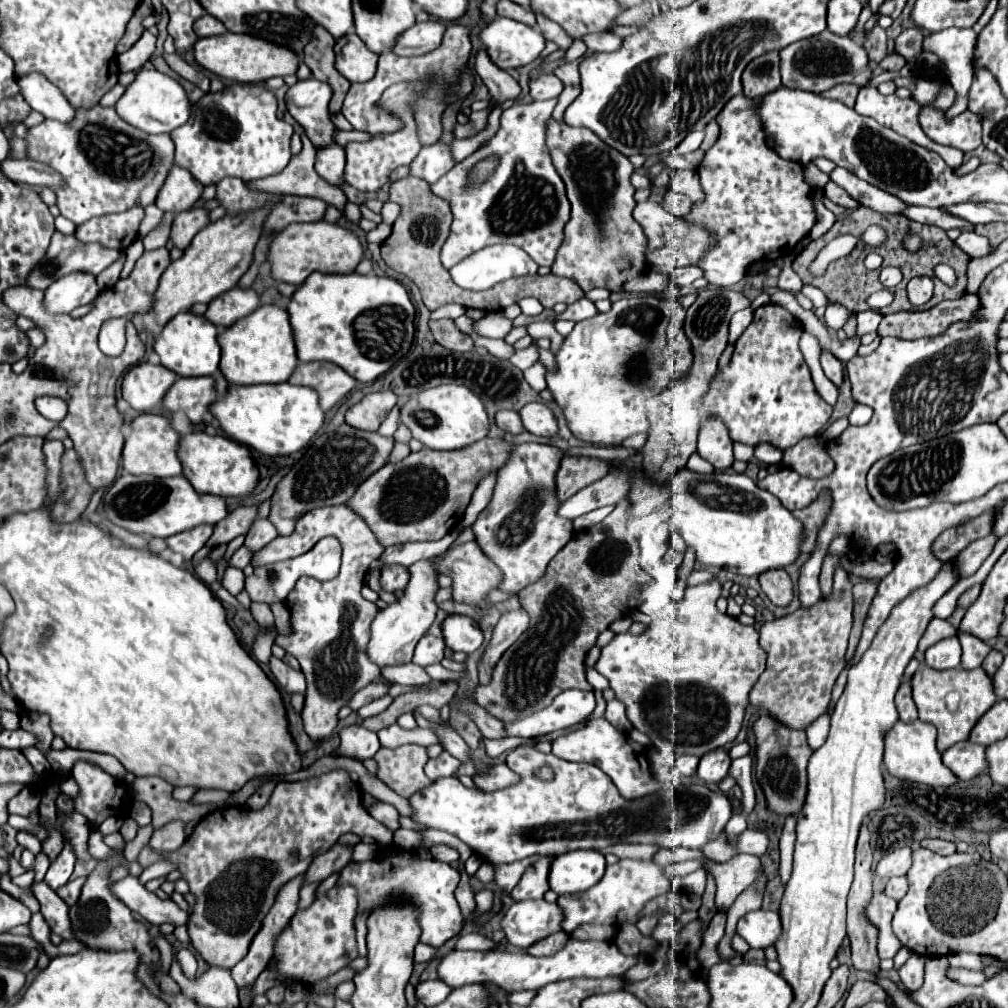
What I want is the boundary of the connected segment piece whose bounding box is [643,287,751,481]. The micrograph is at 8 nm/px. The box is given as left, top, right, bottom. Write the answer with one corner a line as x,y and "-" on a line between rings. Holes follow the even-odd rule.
717,287
717,289
703,289
697,301
687,309
685,333
693,345
693,355
695,355
691,375
675,381
667,391
653,397
647,407
651,429
649,429
649,439
643,447
643,467
647,469
647,475
651,479
669,481
667,475
673,475
685,463
687,463
687,468
696,473
714,471
714,467
709,462
700,457
697,452
693,453
697,449
697,429
701,421
701,415
699,415
699,409
695,409
695,403
707,393
709,383
713,375
717,373
717,359
727,345
729,319
733,317
735,311
741,311
749,305
751,301
743,293
-
689,455
691,455
690,458
-
687,459
689,459
688,462

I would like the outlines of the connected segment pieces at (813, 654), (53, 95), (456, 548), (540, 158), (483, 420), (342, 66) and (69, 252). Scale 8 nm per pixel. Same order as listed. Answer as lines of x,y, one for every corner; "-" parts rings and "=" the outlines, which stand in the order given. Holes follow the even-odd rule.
837,565
833,577
833,595
821,599
811,609
797,609
795,613
761,625
759,645
767,653
767,669
749,693
749,705
763,709
769,717
791,729
805,729
817,719
831,701
831,687
845,663
849,631
853,623
853,597
847,571
=
41,73
17,75
17,85
27,105
39,111
43,117
57,121
71,121
71,117
75,115
75,109
63,97
61,89
49,83
=
467,541
461,545
453,545
449,547
443,555
437,555
433,561
433,569
439,575
447,575
453,579
453,599
459,603
467,603
467,605
479,605
479,607
489,607
485,603
485,597
491,589
495,589
501,581
501,573
499,569
493,565
493,561
479,549
477,541
=
559,99
541,103
516,104
503,111
497,133
467,159
457,163
431,191
451,203
453,225
451,235
441,251
441,261
447,269
457,265
471,253
489,245
517,245
531,255
539,265
553,265
563,243
563,229
569,221
569,201
565,185
557,175
545,143
547,123
-
489,155
499,155
499,167
487,183
475,191
465,187
467,171
=
439,385
411,397
401,407
401,423
405,423
413,437
431,449
461,449
487,437
491,421
481,399
463,385
=
351,33
337,39
335,67
351,83
365,83
375,77
377,55
367,49
359,35
=
55,233
53,239
51,239
51,245
49,245
49,251
41,259
43,265
35,265
31,269
31,273
27,275
27,287
31,287
31,289
47,289
47,285
51,285
55,279
59,279
59,277
63,277
67,273
77,273
77,271
99,275
117,257
121,257
121,253
111,253
111,249
103,249
101,245
79,245
75,241
75,237
63,235
63,233

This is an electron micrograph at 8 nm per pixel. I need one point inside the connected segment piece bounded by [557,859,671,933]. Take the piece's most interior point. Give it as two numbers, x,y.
627,885

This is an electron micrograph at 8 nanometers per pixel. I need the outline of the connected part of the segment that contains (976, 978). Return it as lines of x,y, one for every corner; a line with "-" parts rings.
949,967
949,977
963,985
981,985
987,979
983,971
965,971
965,969
953,969
953,967

